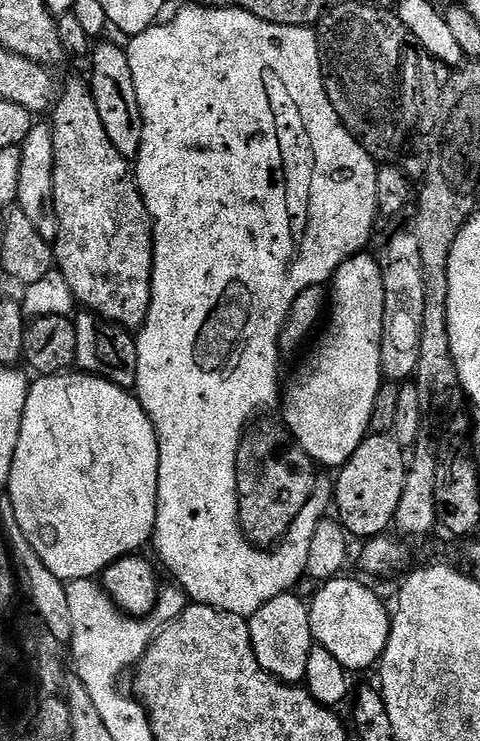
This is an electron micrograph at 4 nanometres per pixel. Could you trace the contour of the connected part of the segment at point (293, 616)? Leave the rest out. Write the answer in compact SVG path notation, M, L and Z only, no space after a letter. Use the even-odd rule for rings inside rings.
M284 592L278 598L270 598L270 602L266 602L266 606L248 620L250 642L254 646L258 666L284 684L300 686L305 683L307 663L314 645L308 610L309 605L304 600L300 601L292 592Z

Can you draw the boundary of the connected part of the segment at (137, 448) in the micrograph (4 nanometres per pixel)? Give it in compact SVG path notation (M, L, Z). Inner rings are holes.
M69 370L66 372L60 372L56 376L41 376L31 381L28 389L28 397L26 398L26 410L22 414L22 430L18 434L18 446L14 450L14 462L12 463L12 469L10 470L10 478L6 485L6 496L7 503L14 506L14 518L18 522L18 526L22 530L22 534L30 542L30 546L38 554L38 558L42 558L42 562L46 566L46 570L50 570L50 574L54 574L57 578L62 581L69 580L90 580L99 577L103 573L105 568L116 560L121 560L123 556L130 556L141 551L140 547L143 544L147 545L152 538L152 531L156 525L156 495L158 494L158 462L160 461L160 443L156 437L156 431L154 426L150 422L150 418L146 414L146 410L140 405L139 400L136 399L135 395L129 389L119 388L114 382L105 380L102 376L93 376L86 372L79 370Z

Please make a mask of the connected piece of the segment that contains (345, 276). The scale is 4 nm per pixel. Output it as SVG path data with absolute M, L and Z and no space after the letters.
M361 254L359 256L351 256L346 262L342 262L342 266L338 266L338 270L333 274L330 281L330 316L332 312L332 321L328 324L328 332L321 331L320 345L313 350L308 356L308 361L300 368L300 373L292 380L292 385L285 387L282 392L282 400L284 396L284 420L288 423L287 431L296 435L295 443L301 452L309 456L313 464L321 469L332 468L331 470L339 470L344 467L354 454L354 450L358 450L358 446L364 441L365 436L369 435L370 414L374 410L374 398L378 398L378 390L382 383L382 326L384 325L384 307L386 306L386 294L382 290L382 270L380 269L379 259L375 255Z

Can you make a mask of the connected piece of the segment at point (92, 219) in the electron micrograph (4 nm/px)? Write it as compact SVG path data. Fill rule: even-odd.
M72 80L68 85L63 85L58 99L51 109L50 127L52 130L52 201L56 211L56 239L54 241L54 264L59 269L62 277L70 286L75 303L81 309L90 311L95 316L100 316L104 320L109 320L111 324L118 324L121 328L129 330L139 329L144 323L146 314L150 308L150 298L152 297L152 249L154 241L152 238L152 220L148 216L148 211L144 201L140 198L140 189L136 186L133 165L118 150L114 150L114 142L106 138L106 130L102 127L102 117L98 115L98 106L94 106L92 89L87 83L80 80Z

